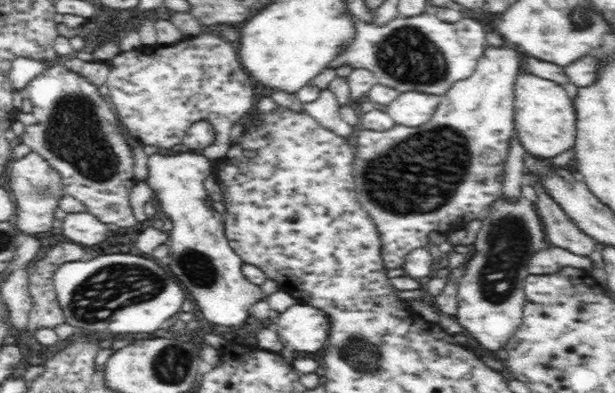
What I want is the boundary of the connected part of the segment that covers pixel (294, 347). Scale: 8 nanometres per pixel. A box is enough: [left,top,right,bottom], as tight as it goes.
[276,304,329,361]

